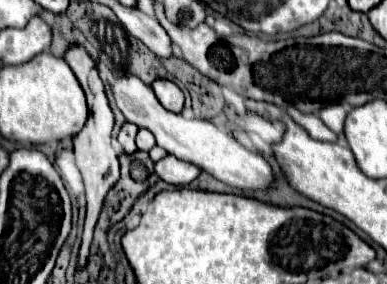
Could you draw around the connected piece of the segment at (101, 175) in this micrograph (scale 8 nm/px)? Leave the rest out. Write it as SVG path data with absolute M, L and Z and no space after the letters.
M81 46L69 48L67 54L65 54L65 60L71 66L73 74L77 76L77 80L79 80L79 84L81 84L85 96L87 96L87 104L89 104L87 124L83 126L83 130L77 136L73 136L77 166L81 170L81 174L83 174L83 182L85 182L85 190L87 190L87 218L85 218L83 240L81 240L81 254L79 254L79 264L85 266L87 264L87 256L89 256L91 238L93 238L93 228L95 228L95 222L97 222L99 212L101 212L101 206L103 206L103 198L109 192L109 188L119 180L119 160L117 160L117 154L115 154L113 144L111 144L113 112L111 112L109 102L107 102L107 96L103 92L103 82L97 76L95 62L89 58L89 54Z

